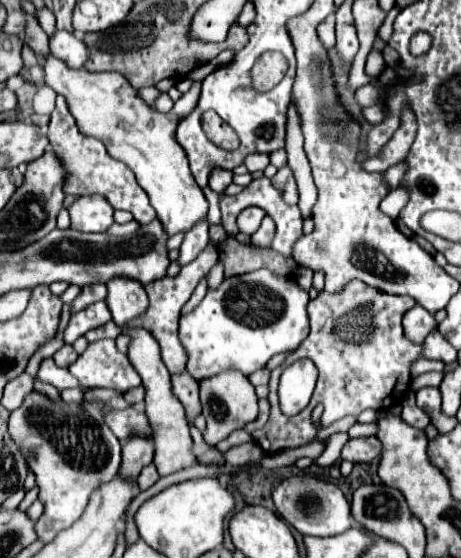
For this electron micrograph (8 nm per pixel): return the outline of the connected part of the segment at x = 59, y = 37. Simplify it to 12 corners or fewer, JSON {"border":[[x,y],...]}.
{"border":[[59,30],[49,40],[51,56],[81,68],[87,48],[73,32]]}

